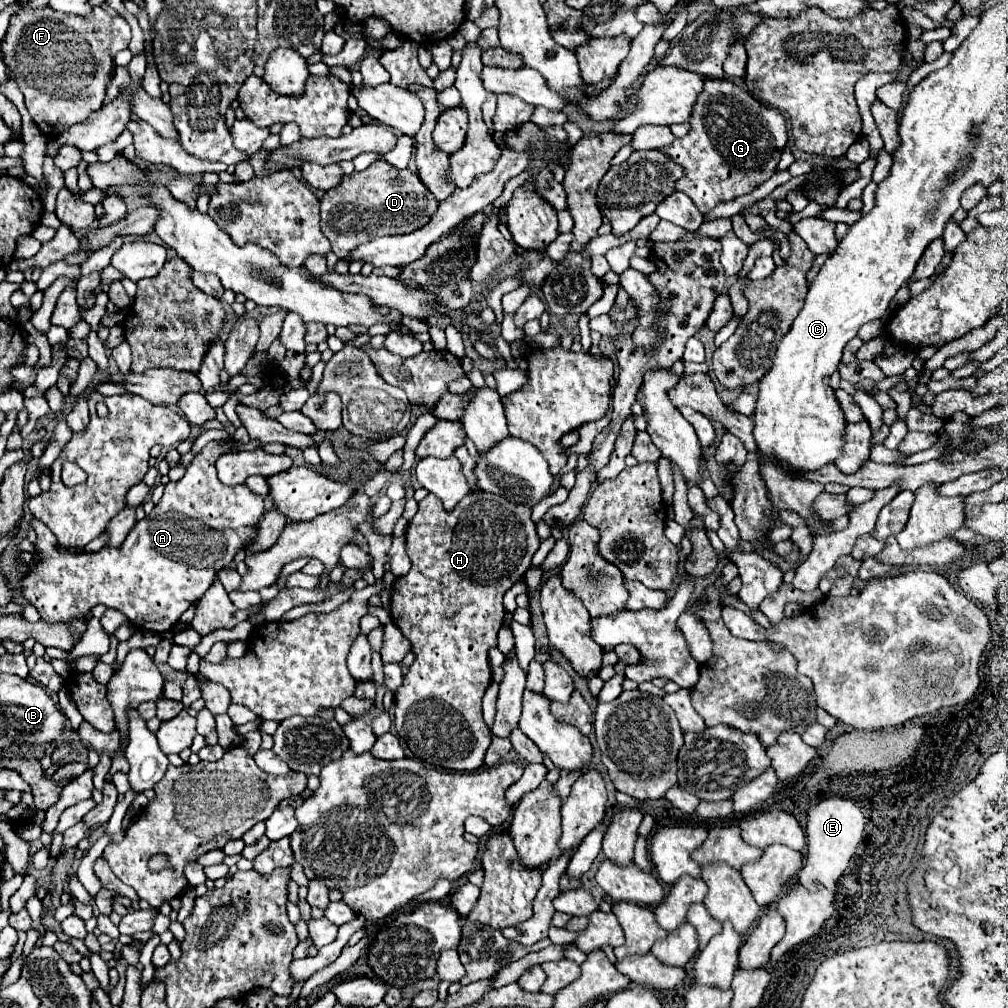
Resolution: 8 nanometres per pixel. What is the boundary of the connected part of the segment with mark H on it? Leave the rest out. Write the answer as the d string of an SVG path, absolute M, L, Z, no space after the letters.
M478 491L478 493L470 493L466 495L454 511L444 511L440 499L436 499L432 493L428 493L420 503L418 503L418 513L414 515L414 519L408 525L408 533L406 533L406 551L408 557L412 561L412 569L404 575L398 577L392 585L392 599L390 599L390 615L392 621L400 627L400 631L404 633L404 637L410 639L412 643L412 651L416 653L414 663L410 665L408 673L404 675L404 683L402 687L394 693L394 705L396 705L396 713L394 713L394 725L398 735L406 741L406 745L410 747L410 751L420 759L430 763L436 769L448 769L448 771L476 771L484 765L484 755L492 743L492 735L488 725L482 719L482 697L492 681L492 669L488 663L488 649L496 645L496 635L498 629L502 627L502 615L504 615L504 605L502 605L502 597L504 593L518 581L524 577L524 573L530 567L532 555L536 553L536 549L540 547L538 535L536 535L536 525L530 519L530 507L524 505L514 505L508 499L500 497L500 495L492 495L486 491Z

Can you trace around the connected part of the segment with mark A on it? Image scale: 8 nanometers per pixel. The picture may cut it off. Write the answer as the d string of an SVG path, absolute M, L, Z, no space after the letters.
M232 437L222 441L210 441L186 467L186 473L178 481L170 481L164 489L160 503L152 509L148 517L138 521L128 533L126 541L114 549L104 547L98 553L70 553L58 547L56 537L40 521L32 521L38 535L36 555L40 563L22 579L22 591L30 603L40 611L42 621L70 621L76 617L86 617L90 609L98 603L122 611L128 621L140 631L164 633L180 621L180 615L196 603L206 589L216 581L220 569L228 567L240 549L248 549L248 543L256 537L256 523L264 515L264 499L252 493L248 487L228 487L220 483L216 475L216 459L228 451L236 451L230 445L236 443Z

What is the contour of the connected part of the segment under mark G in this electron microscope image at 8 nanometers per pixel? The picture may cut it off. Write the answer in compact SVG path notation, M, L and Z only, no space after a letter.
M706 79L704 91L692 109L690 127L686 137L676 139L660 151L684 167L686 173L676 181L676 189L686 193L702 213L710 213L720 203L748 195L768 181L788 141L782 113L760 105L730 79Z

